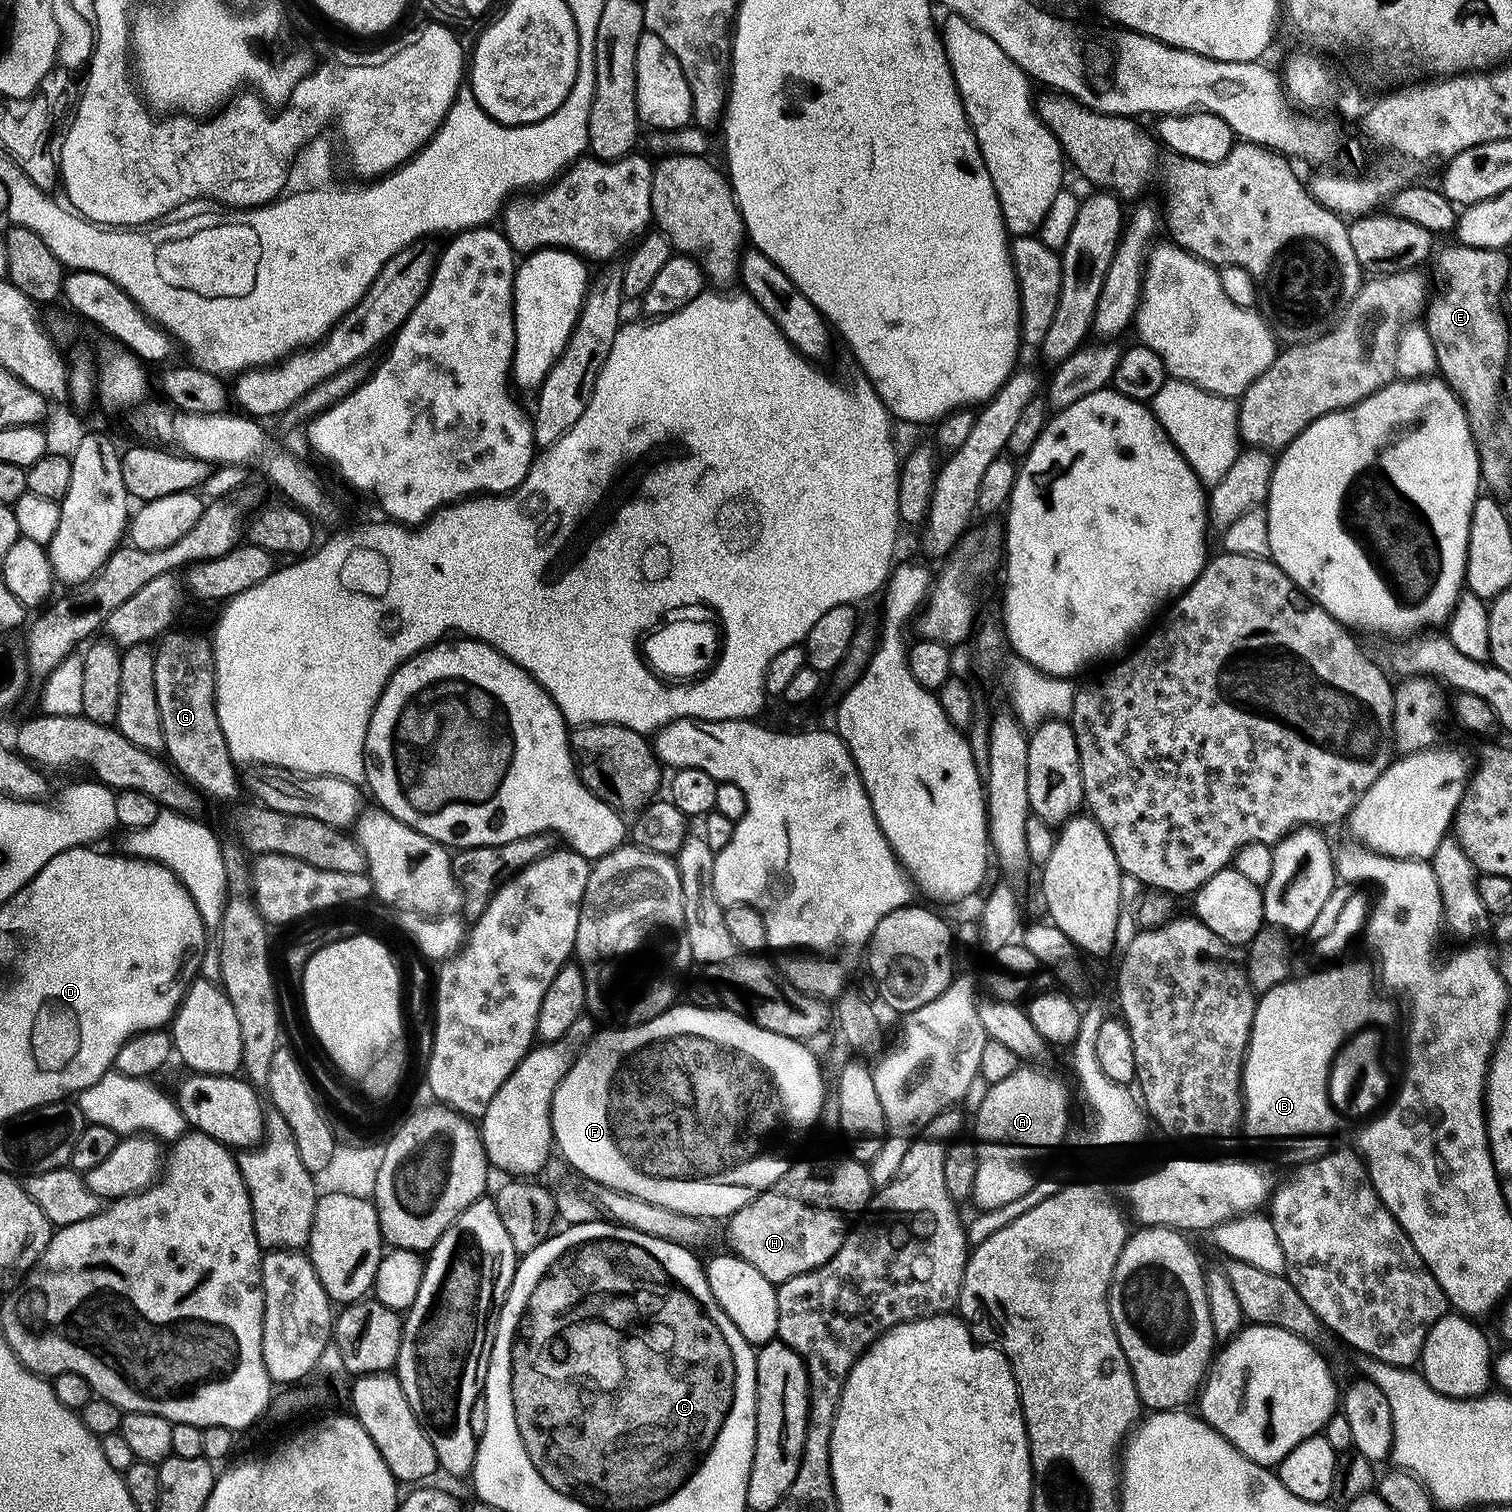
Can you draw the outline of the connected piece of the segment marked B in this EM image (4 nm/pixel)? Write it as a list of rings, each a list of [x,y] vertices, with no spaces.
[[[1352,960],[1349,964],[1344,965],[1336,962],[1331,966],[1320,967],[1324,968],[1318,969],[1317,972],[1308,972],[1305,976],[1298,977],[1297,980],[1289,978],[1282,981],[1278,986],[1266,990],[1257,999],[1256,1009],[1254,1010],[1254,1022],[1250,1026],[1248,1048],[1244,1051],[1244,1068],[1240,1071],[1243,1135],[1245,1132],[1252,1140],[1261,1140],[1264,1144],[1277,1144],[1284,1152],[1297,1152],[1298,1155],[1304,1156],[1300,1158],[1315,1158],[1329,1147],[1328,1140],[1324,1136],[1330,1135],[1335,1130],[1336,1120],[1338,1120],[1338,1113],[1328,1099],[1328,1072],[1330,1071],[1333,1049],[1336,1049],[1336,1044],[1340,1044],[1340,1040],[1344,1040],[1344,1036],[1348,1036],[1348,1032],[1352,1032],[1352,1028],[1356,1028],[1356,1024],[1360,1024],[1360,1020],[1364,1020],[1364,1016],[1368,1016],[1368,1012],[1372,1009],[1372,999],[1377,995],[1374,988],[1372,988],[1372,980],[1374,984],[1373,969],[1371,967],[1368,969],[1360,960]]]

